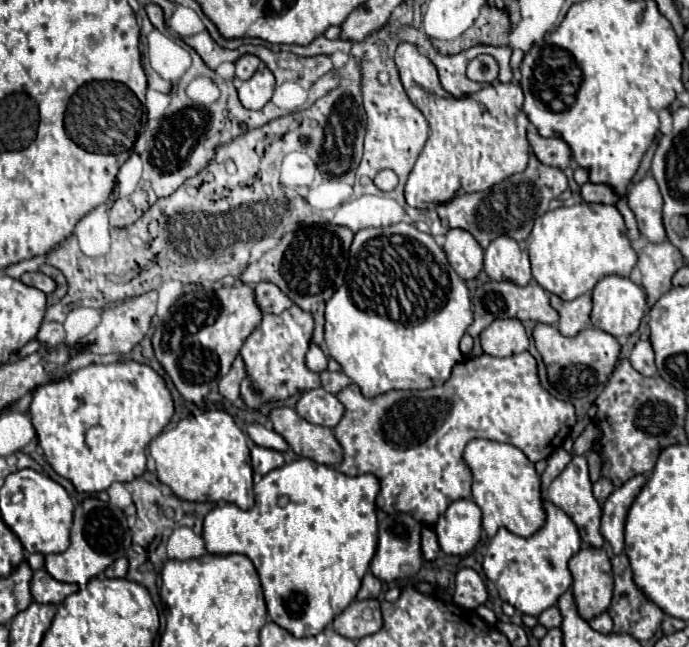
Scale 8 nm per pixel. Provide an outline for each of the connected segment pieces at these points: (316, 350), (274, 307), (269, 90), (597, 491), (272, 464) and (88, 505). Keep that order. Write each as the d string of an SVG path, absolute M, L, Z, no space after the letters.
M312 343L310 349L308 349L308 353L306 353L306 365L308 365L308 369L314 371L314 373L322 373L326 369L326 363L328 363L328 359L322 353L322 349Z
M274 283L254 285L254 301L262 313L282 313L292 307L292 301Z
M264 63L238 89L240 101L246 109L262 109L272 99L272 93L274 93L274 75Z
M600 477L600 479L594 483L594 497L596 497L596 501L598 501L598 503L606 501L606 497L608 497L612 491L614 491L612 481L610 481L610 479L606 479L606 477Z
M258 445L252 447L252 469L254 469L254 473L266 475L268 471L272 471L276 467L282 467L282 465L284 465L282 453L278 453L274 449L258 447Z
M84 499L74 509L74 525L70 535L70 547L64 553L46 555L46 571L64 583L76 583L84 587L92 577L102 573L118 557L124 557L130 549L130 529L126 525L126 515L122 509L112 511L108 501Z

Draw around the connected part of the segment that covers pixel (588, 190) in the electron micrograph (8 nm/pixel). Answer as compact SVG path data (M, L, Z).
M586 183L582 185L582 199L588 203L606 203L606 205L616 205L618 193L610 189L610 185L594 185Z

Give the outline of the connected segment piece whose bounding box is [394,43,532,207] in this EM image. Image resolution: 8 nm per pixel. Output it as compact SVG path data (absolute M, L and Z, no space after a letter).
M400 43L394 61L406 95L430 123L428 141L418 155L404 189L410 207L420 207L422 203L446 203L460 191L486 191L502 179L526 169L532 151L526 138L530 121L522 113L524 95L518 85L490 83L476 93L456 99L442 93L434 63L422 55L416 45Z

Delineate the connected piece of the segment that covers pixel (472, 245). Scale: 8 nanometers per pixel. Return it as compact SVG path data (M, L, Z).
M448 229L444 237L446 241L442 249L452 269L462 279L474 279L480 273L482 259L484 259L484 251L478 245L478 241L474 241L474 237L464 229Z

